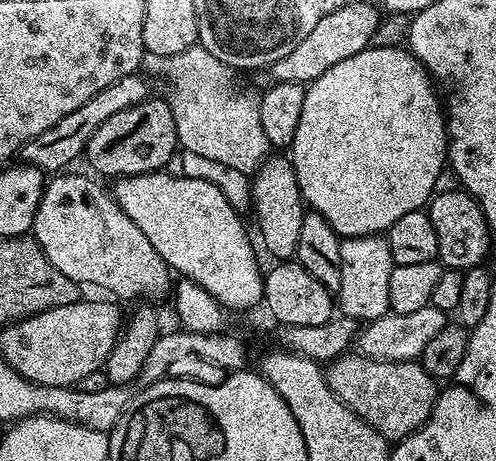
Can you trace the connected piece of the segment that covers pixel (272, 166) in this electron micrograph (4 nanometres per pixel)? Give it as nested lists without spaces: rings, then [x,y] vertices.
[[[275,153],[263,160],[263,164],[253,172],[251,183],[251,203],[255,206],[255,223],[263,238],[263,247],[272,255],[272,260],[287,261],[297,249],[297,237],[301,237],[301,221],[305,214],[301,202],[299,182],[295,176],[295,166],[290,158]]]

